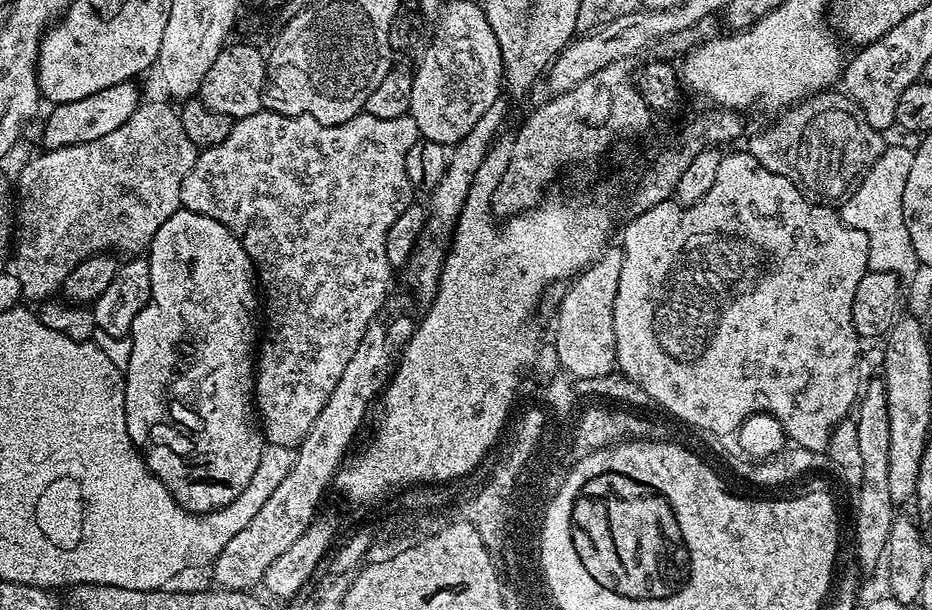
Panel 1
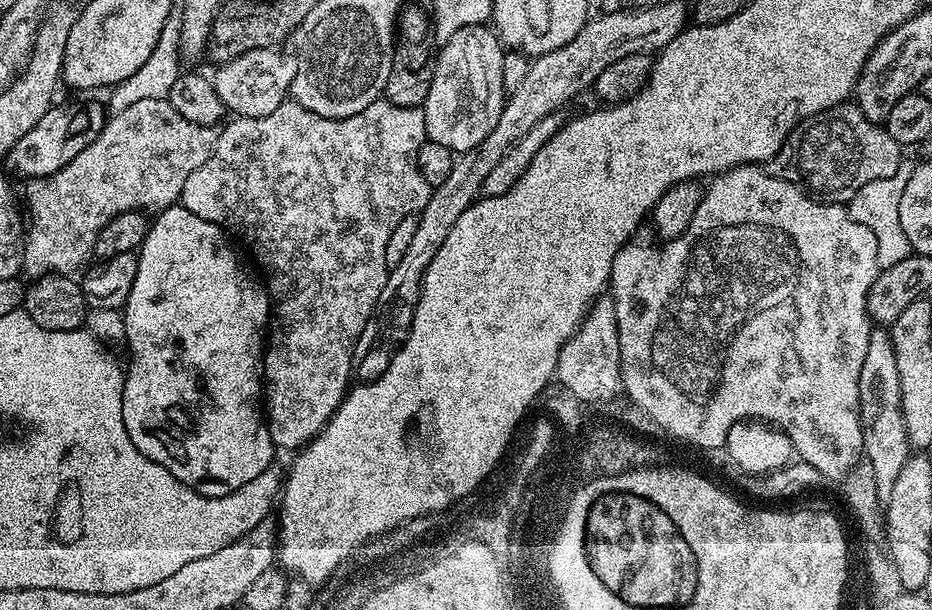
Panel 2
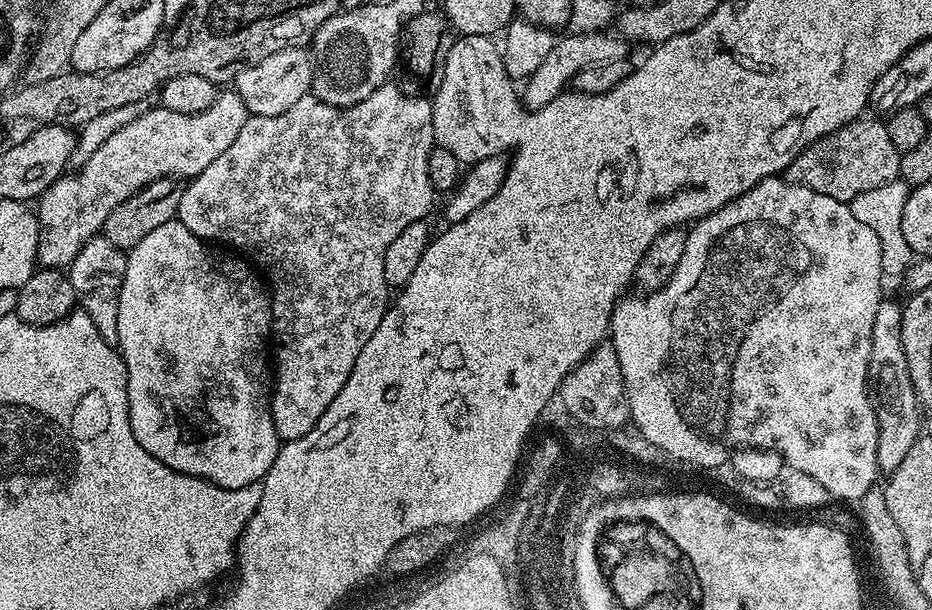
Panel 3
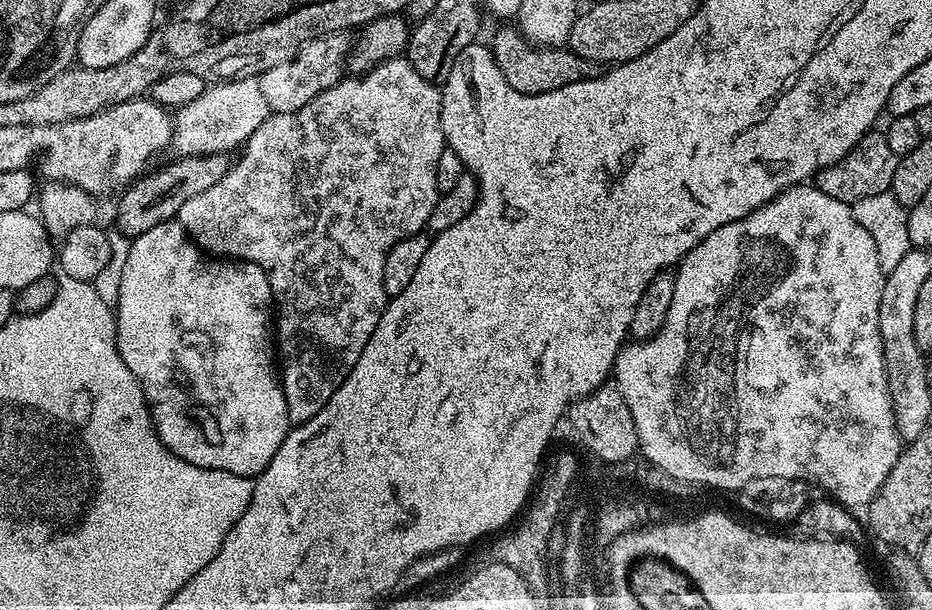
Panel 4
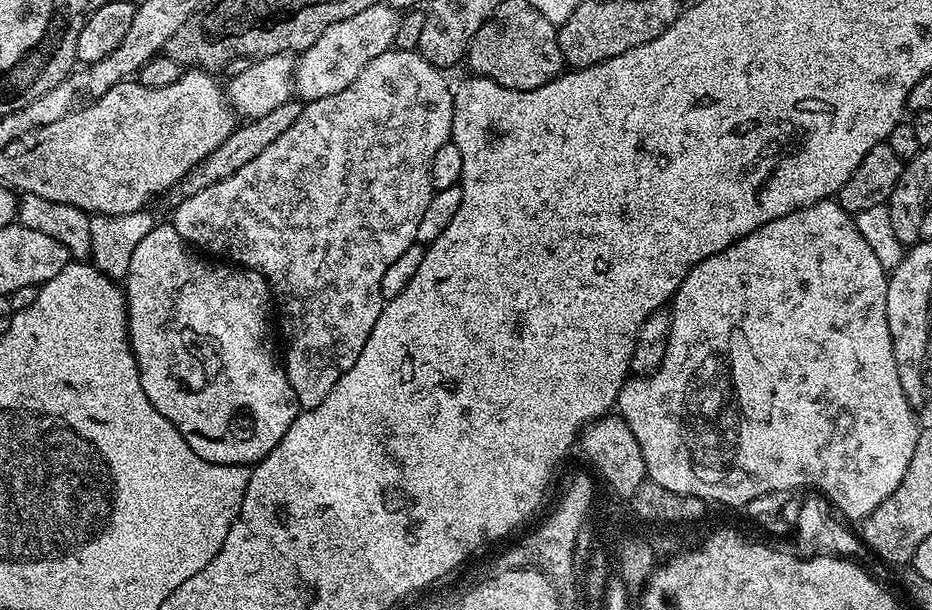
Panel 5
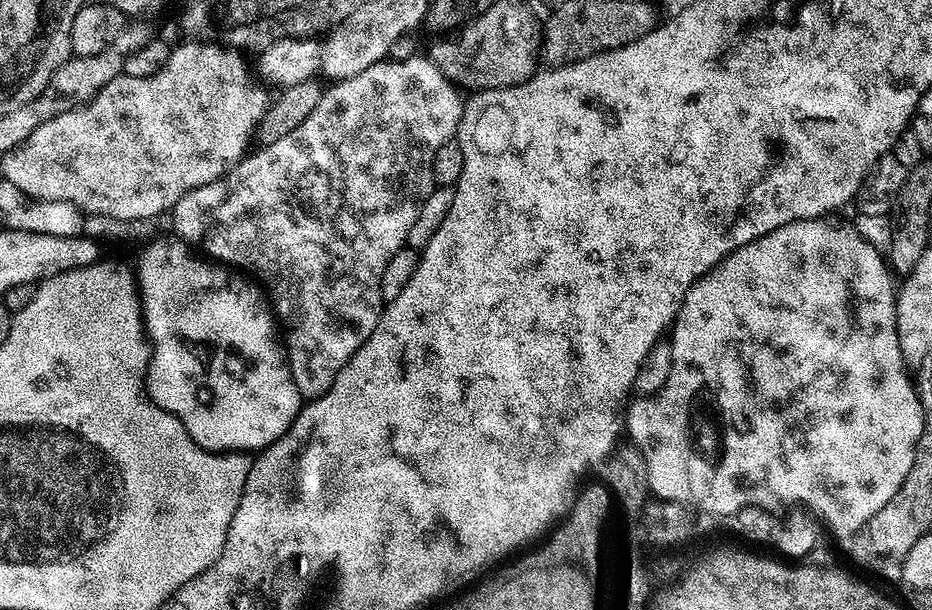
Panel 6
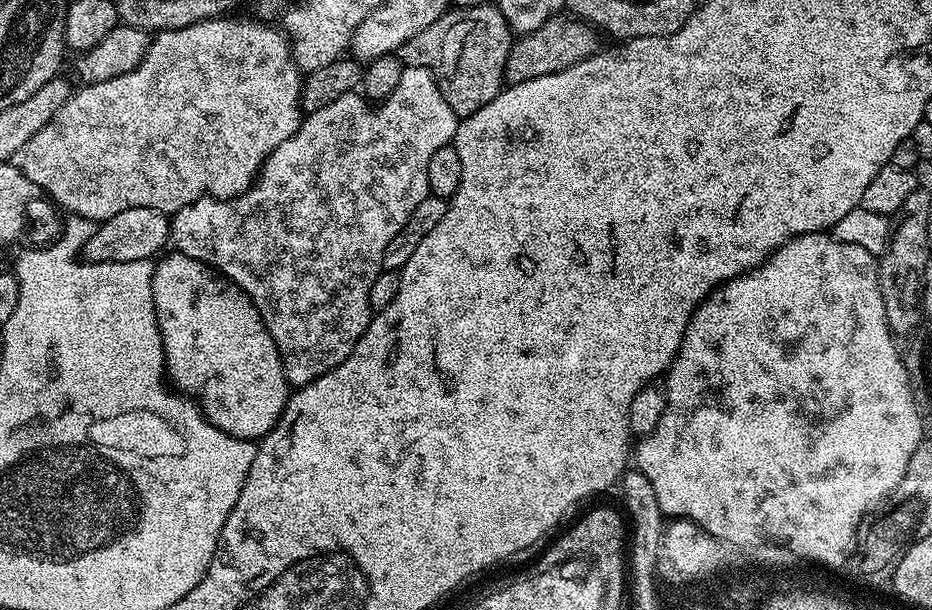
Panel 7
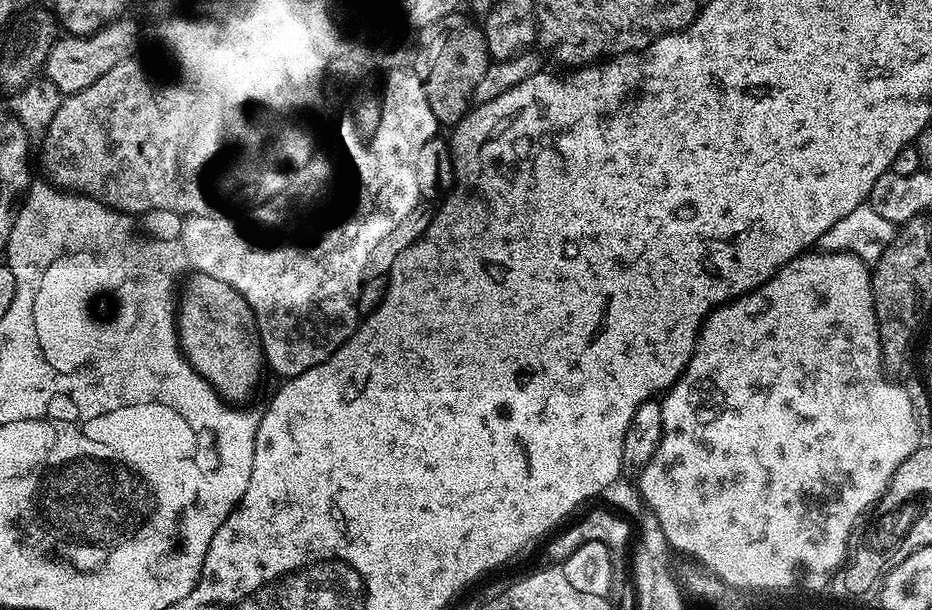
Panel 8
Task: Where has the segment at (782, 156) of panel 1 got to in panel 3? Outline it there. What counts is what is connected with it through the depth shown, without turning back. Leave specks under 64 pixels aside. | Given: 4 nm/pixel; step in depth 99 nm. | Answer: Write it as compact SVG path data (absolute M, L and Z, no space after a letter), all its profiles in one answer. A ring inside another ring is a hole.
M861 118L851 120L837 132L831 132L821 140L816 140L807 148L803 148L788 167L786 176L793 184L801 184L818 194L826 194L826 198L851 202L858 194L866 194L866 190L878 190L878 186L886 186L886 182L897 179L900 174L900 157L902 153L890 142L887 123Z

